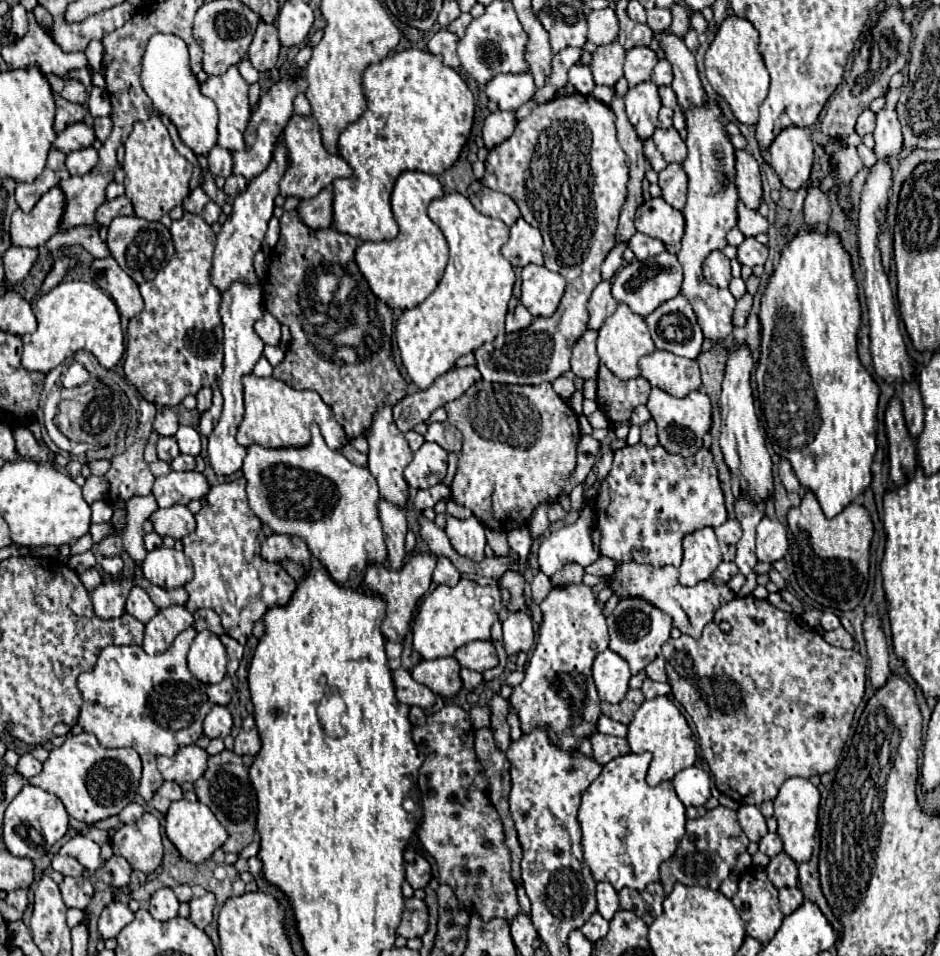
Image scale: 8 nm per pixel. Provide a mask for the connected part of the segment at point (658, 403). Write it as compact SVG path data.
M652 387L646 407L650 409L652 419L658 425L660 445L666 447L670 453L680 453L686 457L686 455L694 455L702 447L702 437L710 429L710 411L712 411L712 403L706 393L690 391L686 397L678 399L658 387Z

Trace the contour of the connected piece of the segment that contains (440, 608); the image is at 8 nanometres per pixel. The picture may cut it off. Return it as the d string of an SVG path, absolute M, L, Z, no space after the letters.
M460 579L456 587L438 585L420 605L412 625L414 649L422 659L450 657L454 651L470 641L490 639L490 627L498 619L500 587L480 587L470 579Z

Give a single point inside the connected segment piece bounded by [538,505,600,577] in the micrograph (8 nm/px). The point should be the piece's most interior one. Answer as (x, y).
(571, 543)

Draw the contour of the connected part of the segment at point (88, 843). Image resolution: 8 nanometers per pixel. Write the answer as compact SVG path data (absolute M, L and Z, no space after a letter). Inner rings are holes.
M84 835L70 839L60 849L60 853L66 853L66 855L72 855L74 859L78 859L78 863L86 869L86 873L96 873L104 863L104 859L100 855L100 845L96 845L92 839L84 837Z

